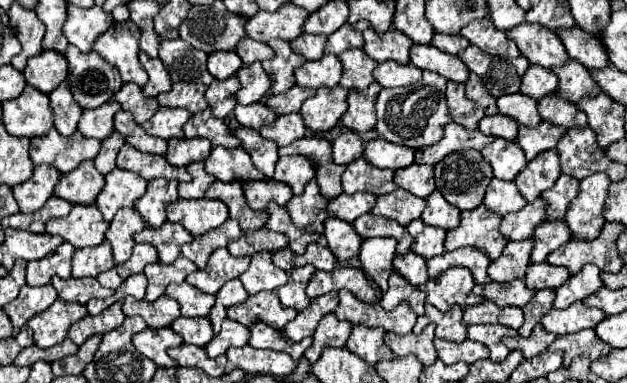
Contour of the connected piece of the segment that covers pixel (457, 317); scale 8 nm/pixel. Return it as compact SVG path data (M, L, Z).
M426 305L426 313L418 317L412 333L418 335L430 323L436 325L436 337L440 339L454 341L454 343L462 343L462 339L466 339L466 325L462 321L462 309L458 305L446 313L438 311L432 305Z

